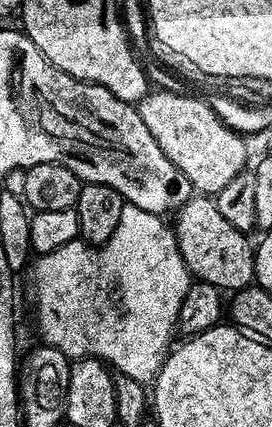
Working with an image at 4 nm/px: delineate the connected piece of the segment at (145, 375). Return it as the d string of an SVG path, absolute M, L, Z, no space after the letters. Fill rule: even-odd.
M124 203L121 222L117 230L107 240L107 250L96 250L80 238L57 246L57 250L44 252L35 264L35 320L39 323L42 343L48 348L61 350L68 358L92 355L96 358L104 354L107 335L111 332L111 360L109 364L115 372L124 372L137 382L150 385L164 359L172 347L171 335L176 335L181 302L191 289L193 277L185 266L181 254L175 247L175 233L162 215L141 210L141 206ZM111 292L111 312L103 305L103 299Z

